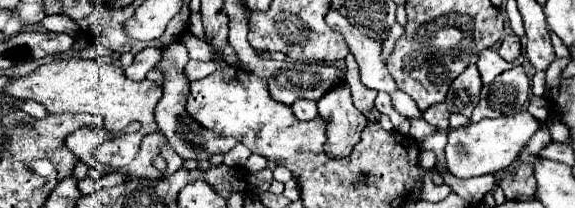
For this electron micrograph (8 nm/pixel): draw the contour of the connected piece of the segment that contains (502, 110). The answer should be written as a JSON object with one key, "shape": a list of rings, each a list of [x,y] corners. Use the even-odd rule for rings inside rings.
{"shape":[[[515,67],[511,71],[497,75],[493,85],[485,85],[481,89],[481,101],[468,123],[477,123],[481,119],[495,119],[503,115],[515,115],[527,103],[529,87],[531,83],[523,67]]]}

